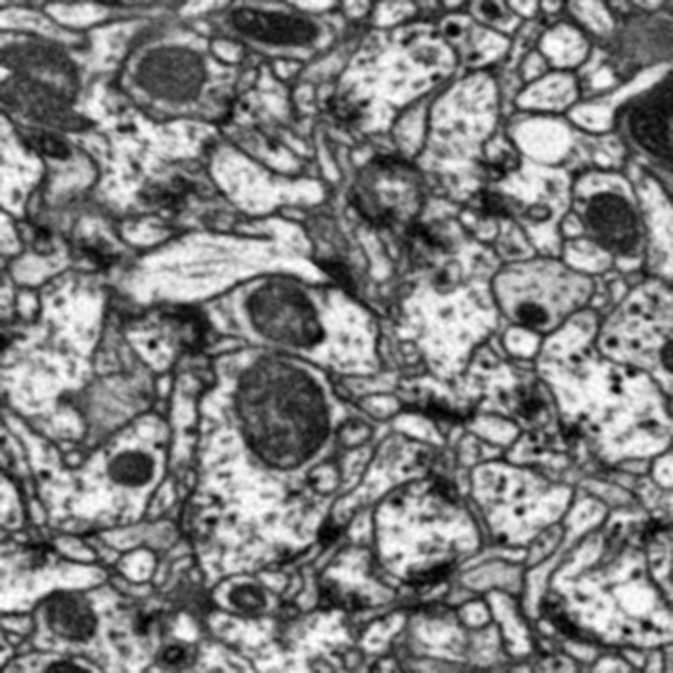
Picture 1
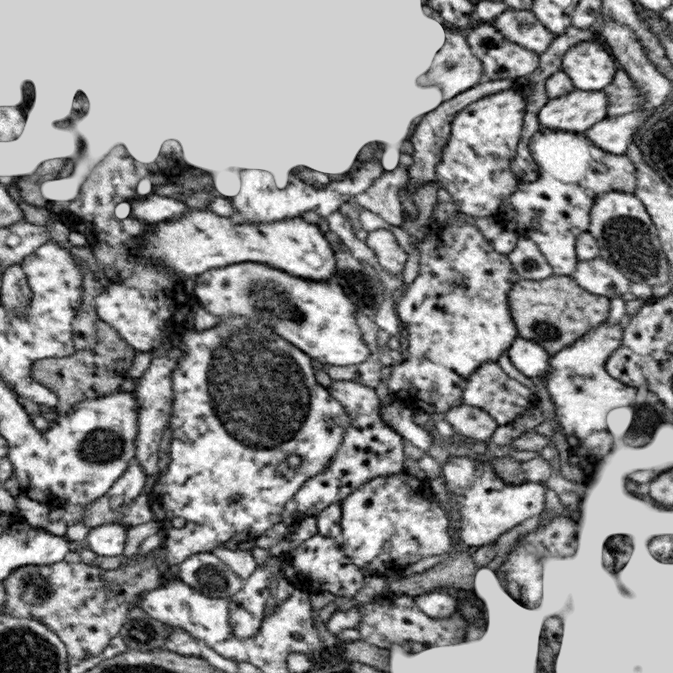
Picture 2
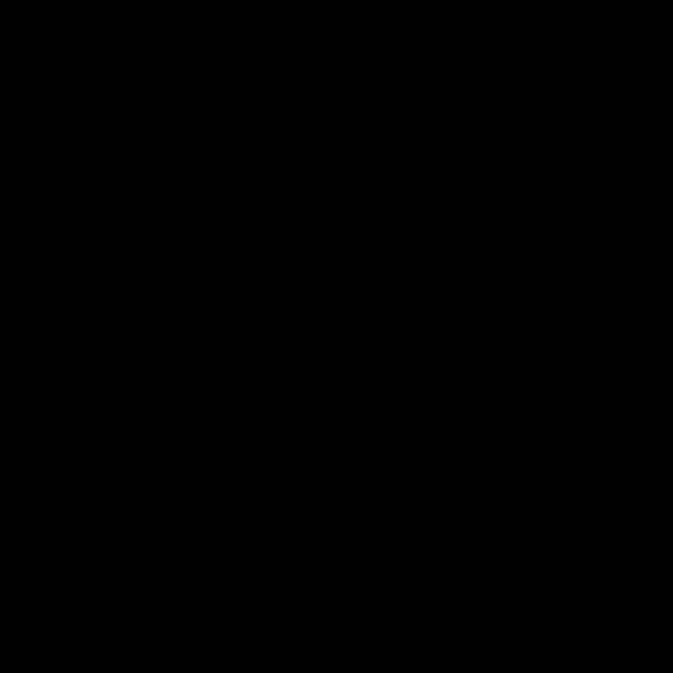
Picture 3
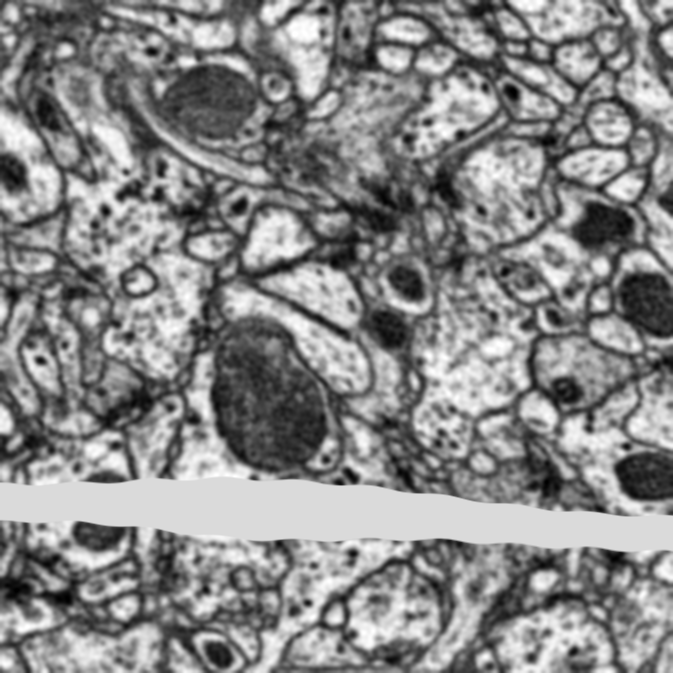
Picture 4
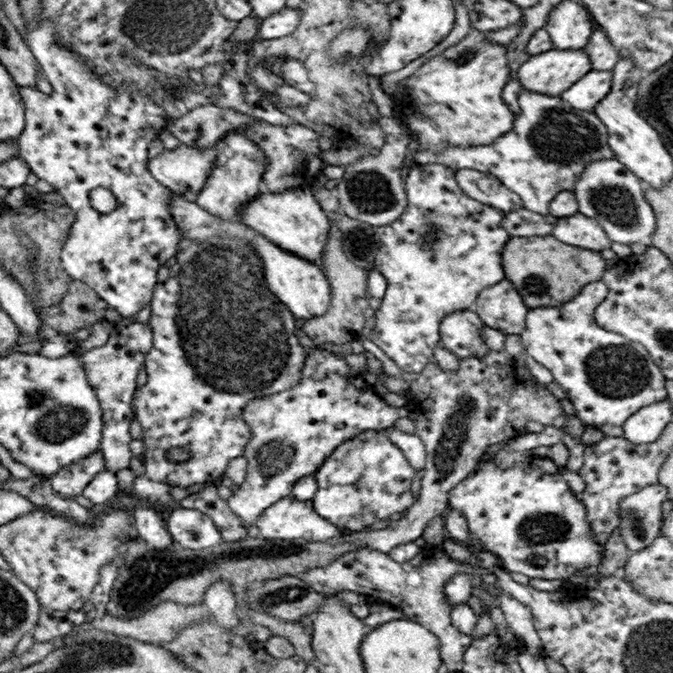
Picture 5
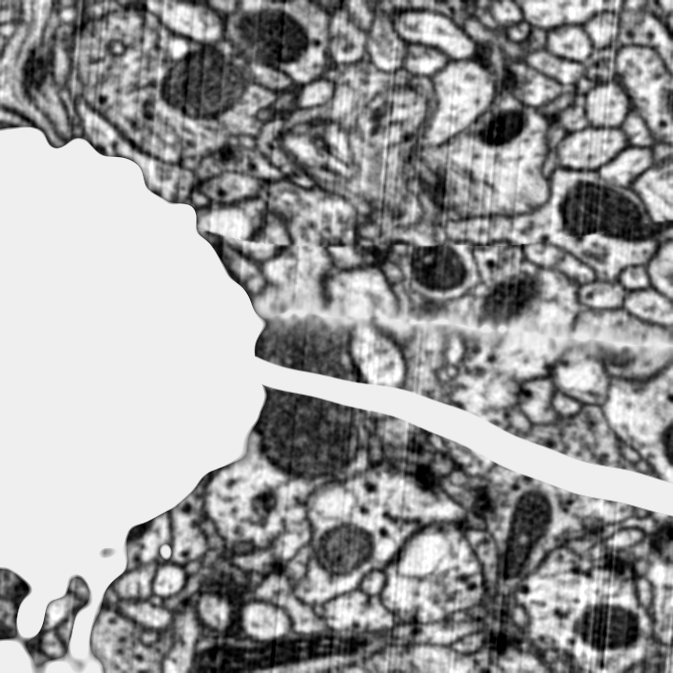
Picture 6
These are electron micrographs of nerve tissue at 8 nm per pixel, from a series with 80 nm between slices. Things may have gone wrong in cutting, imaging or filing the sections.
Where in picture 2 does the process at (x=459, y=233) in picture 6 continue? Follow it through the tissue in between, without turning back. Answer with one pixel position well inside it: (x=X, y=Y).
(x=552, y=212)

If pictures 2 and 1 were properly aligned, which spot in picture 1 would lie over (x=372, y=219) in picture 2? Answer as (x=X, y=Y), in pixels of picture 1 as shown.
(x=355, y=214)

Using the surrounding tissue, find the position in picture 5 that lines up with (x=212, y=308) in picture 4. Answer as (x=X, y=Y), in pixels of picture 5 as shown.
(x=177, y=235)

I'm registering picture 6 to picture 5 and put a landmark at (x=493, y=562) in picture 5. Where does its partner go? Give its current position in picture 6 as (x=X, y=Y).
(x=561, y=660)

